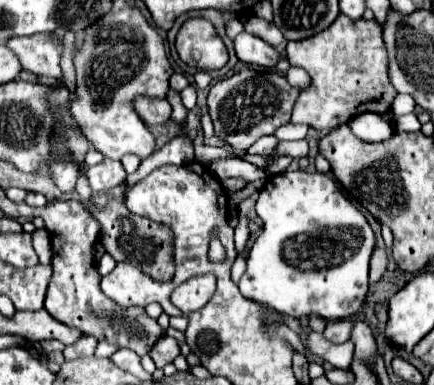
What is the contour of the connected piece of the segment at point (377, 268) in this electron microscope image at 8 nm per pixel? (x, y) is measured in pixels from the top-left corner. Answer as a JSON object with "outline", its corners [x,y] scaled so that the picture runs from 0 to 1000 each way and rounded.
{"outline":[[[866,644],[857,660],[857,675],[853,675],[853,738],[866,738],[885,717],[889,691],[894,691],[889,655],[880,644]]]}

